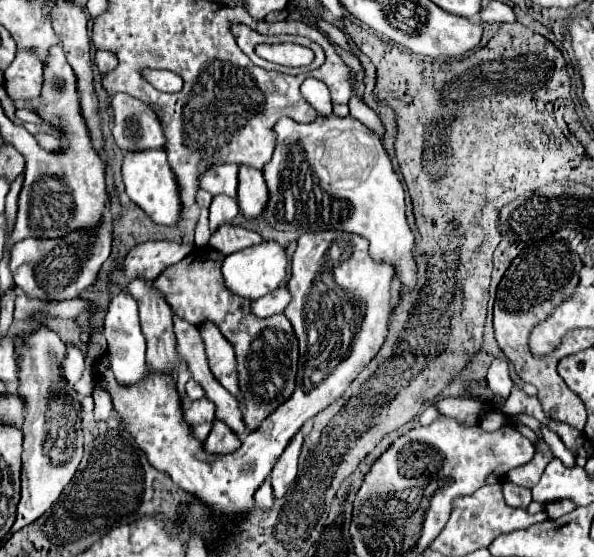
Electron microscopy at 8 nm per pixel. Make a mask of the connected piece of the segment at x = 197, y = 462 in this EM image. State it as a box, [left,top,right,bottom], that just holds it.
[94,230,394,518]

